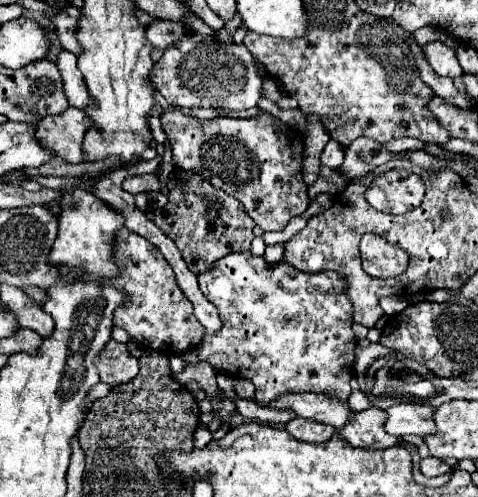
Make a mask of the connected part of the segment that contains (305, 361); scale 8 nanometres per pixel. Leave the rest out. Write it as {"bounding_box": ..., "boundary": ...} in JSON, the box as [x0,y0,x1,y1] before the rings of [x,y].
{"bounding_box":[196,252,356,404],"boundary":[[[236,252],[216,260],[210,270],[198,276],[198,284],[202,294],[218,308],[224,322],[216,334],[202,338],[196,348],[200,360],[234,378],[250,380],[256,386],[254,400],[258,404],[266,404],[284,392],[316,392],[348,402],[352,392],[350,380],[354,376],[356,336],[352,332],[352,302],[340,274],[304,274],[286,262],[268,266],[264,258],[256,258],[250,252]]]}

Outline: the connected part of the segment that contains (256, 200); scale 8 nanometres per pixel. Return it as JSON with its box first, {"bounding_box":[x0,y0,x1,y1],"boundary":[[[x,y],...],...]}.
{"bounding_box":[160,108,306,230],"boundary":[[[180,108],[162,112],[160,122],[172,146],[174,166],[192,170],[212,182],[212,186],[232,194],[262,230],[284,230],[290,218],[306,212],[302,136],[288,124],[266,112],[256,118],[198,120],[180,112]]]}

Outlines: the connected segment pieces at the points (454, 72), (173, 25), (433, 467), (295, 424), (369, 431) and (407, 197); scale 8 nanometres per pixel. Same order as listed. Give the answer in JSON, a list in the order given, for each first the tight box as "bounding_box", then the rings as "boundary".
[{"bounding_box":[424,42,462,76],"boundary":[[[430,42],[424,46],[424,54],[434,68],[438,76],[462,76],[462,68],[458,64],[458,58],[452,48],[448,48],[444,42]]]},{"bounding_box":[146,22,188,48],"boundary":[[[154,22],[148,32],[146,38],[156,46],[156,48],[168,48],[170,44],[174,44],[176,40],[180,40],[184,34],[188,34],[186,26],[182,26],[180,22]]]},{"bounding_box":[420,458,450,478],"boundary":[[[424,458],[424,460],[420,462],[420,472],[422,472],[424,476],[432,478],[432,476],[448,474],[448,472],[450,472],[450,466],[448,466],[444,460],[440,460],[440,458]]]},{"bounding_box":[284,418,334,442],"boundary":[[[292,418],[288,424],[284,424],[284,430],[304,442],[326,442],[334,434],[332,426],[324,426],[322,422],[304,418]]]},{"bounding_box":[336,408,400,450],"boundary":[[[380,408],[354,412],[352,418],[342,428],[336,430],[336,434],[348,440],[352,446],[384,450],[400,442],[400,438],[390,436],[384,430],[384,420],[386,420],[386,412]]]},{"bounding_box":[365,169,424,214],"boundary":[[[392,169],[376,178],[365,192],[368,203],[386,214],[406,214],[408,210],[420,206],[424,198],[424,182],[408,171]]]}]

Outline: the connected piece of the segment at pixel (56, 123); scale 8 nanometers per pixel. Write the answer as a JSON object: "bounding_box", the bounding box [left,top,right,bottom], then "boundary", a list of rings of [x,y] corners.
{"bounding_box":[36,106,88,162],"boundary":[[[68,106],[64,114],[42,118],[36,124],[36,140],[66,162],[82,162],[82,138],[88,126],[84,112]]]}

